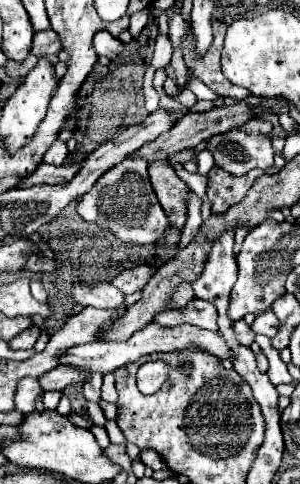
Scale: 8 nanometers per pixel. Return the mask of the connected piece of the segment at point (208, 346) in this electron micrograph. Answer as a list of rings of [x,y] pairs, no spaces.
[[[149,324],[143,330],[139,330],[131,340],[127,342],[91,342],[91,344],[83,344],[83,346],[75,346],[71,350],[67,350],[63,356],[59,356],[59,364],[75,368],[79,372],[99,372],[99,374],[107,374],[117,370],[119,366],[125,366],[127,362],[133,362],[145,354],[153,354],[153,352],[171,352],[171,350],[181,350],[189,344],[199,344],[203,346],[207,352],[215,354],[217,358],[229,358],[229,350],[227,344],[223,344],[223,338],[219,338],[219,332],[209,332],[209,330],[199,330],[197,326],[191,324],[181,324],[175,328],[165,328],[159,324]]]

